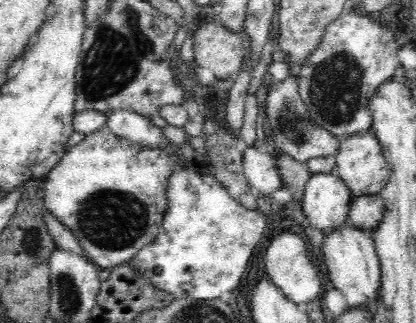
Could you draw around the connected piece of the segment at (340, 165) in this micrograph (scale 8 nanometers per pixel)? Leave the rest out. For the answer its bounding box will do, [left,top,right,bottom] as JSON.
[334,129,389,198]

